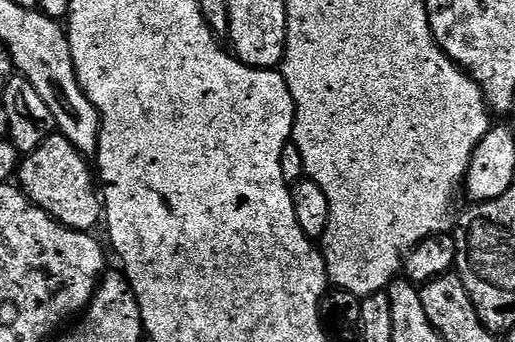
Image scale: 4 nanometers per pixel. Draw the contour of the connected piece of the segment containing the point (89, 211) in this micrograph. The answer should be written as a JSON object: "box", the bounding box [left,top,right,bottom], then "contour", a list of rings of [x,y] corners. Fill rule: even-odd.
{"box":[17,131,104,231],"contour":[[[56,131],[45,139],[45,143],[41,143],[41,147],[37,147],[20,160],[17,170],[17,185],[33,204],[41,207],[41,211],[45,211],[54,221],[59,221],[70,229],[91,231],[94,230],[93,227],[98,221],[100,224],[104,211],[96,176],[93,174],[92,166],[90,169],[87,165],[90,165],[88,158],[84,157],[81,151],[77,151],[77,147],[73,147],[73,143],[69,143],[69,139],[65,139]]]}

